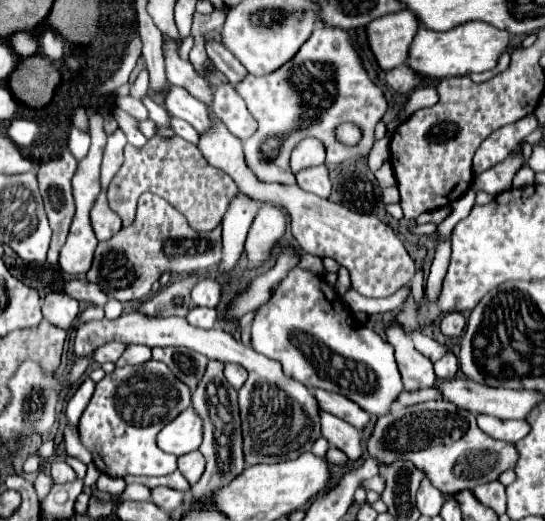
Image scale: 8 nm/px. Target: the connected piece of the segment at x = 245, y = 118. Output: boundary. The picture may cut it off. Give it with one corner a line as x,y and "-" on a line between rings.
224,83
214,91
212,109
226,123
230,133
234,133
242,141
256,131
254,117
248,113
244,99
232,89
230,83

